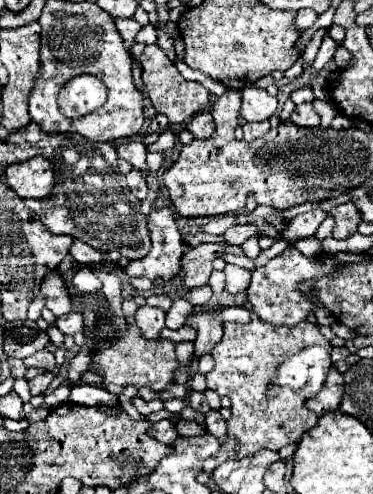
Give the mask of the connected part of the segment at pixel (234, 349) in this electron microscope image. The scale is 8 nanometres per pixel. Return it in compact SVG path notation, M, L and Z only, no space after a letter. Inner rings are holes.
M252 314L248 324L226 322L220 344L212 348L216 366L206 374L206 382L210 390L232 400L232 418L228 420L226 442L216 456L204 462L204 470L212 474L226 460L244 458L262 448L280 450L286 444L298 442L304 430L310 430L318 420L304 402L320 392L332 366L330 352L332 346L322 336L318 324L272 326L256 318L256 314Z

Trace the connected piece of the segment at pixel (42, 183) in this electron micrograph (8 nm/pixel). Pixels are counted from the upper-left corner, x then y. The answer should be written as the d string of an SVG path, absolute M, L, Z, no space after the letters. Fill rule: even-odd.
M36 156L30 162L10 164L6 168L6 184L20 196L20 198L46 198L52 194L54 188L54 170L52 164Z

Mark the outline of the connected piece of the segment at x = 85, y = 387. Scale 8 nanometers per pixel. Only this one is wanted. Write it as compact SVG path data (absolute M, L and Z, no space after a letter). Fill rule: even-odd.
M74 384L70 388L70 400L76 404L84 404L84 406L94 406L94 404L120 406L120 400L116 394L110 394L104 388L90 386L90 384Z

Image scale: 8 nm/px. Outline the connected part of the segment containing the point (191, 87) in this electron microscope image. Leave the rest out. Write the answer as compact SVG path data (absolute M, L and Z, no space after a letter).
M152 44L144 48L144 54L140 56L142 62L142 80L144 86L150 94L150 100L156 108L158 114L164 114L170 124L184 124L188 120L192 120L192 116L204 112L210 108L210 100L212 100L212 92L206 90L200 82L188 82L182 78L182 74L176 70L174 62L168 58L168 54L164 54L164 50L160 50L160 46Z

